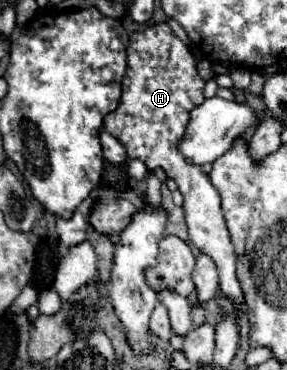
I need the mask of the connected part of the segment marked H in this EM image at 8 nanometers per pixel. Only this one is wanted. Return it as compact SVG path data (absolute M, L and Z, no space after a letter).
M165 22L153 24L143 32L131 34L127 48L127 72L121 86L123 94L119 106L115 112L107 114L103 128L123 144L129 158L145 162L149 170L163 168L165 174L177 182L181 194L185 196L183 210L191 242L215 262L219 272L219 290L223 296L229 298L239 312L247 312L245 296L235 274L235 246L221 212L219 192L207 180L207 174L199 166L187 164L177 150L177 142L183 138L187 128L191 104L205 100L205 80L197 72L197 60Z

